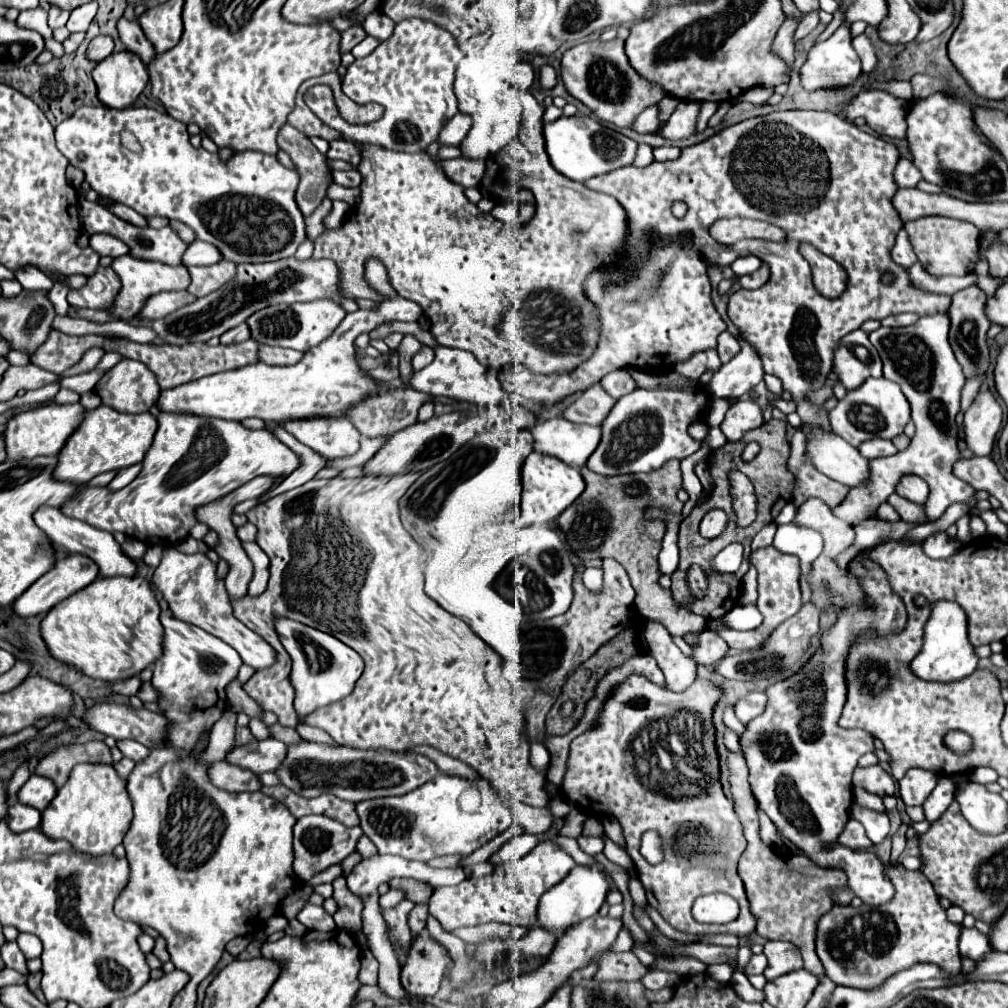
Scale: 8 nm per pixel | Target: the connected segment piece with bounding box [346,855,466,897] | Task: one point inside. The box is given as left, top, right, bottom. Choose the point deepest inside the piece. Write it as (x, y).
(364, 880)

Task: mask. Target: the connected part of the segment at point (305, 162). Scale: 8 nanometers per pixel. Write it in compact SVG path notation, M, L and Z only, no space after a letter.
M288 123L282 127L278 147L286 151L298 167L300 185L296 191L296 201L300 211L308 217L326 197L326 187L332 179L330 169L326 167L326 155L322 155L304 133Z

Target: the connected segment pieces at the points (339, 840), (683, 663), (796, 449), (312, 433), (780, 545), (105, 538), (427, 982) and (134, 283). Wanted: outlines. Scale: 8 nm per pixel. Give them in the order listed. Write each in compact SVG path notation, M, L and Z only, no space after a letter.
M306 815L294 825L294 871L302 881L310 881L316 871L340 863L344 857L356 851L356 843L362 837L360 827L344 827L326 815Z
M646 623L644 627L644 643L650 655L656 657L660 669L666 677L666 689L670 691L684 691L696 681L698 663L684 655L670 639L670 633L660 623Z
M796 431L794 437L792 437L788 469L796 477L796 481L794 481L794 497L792 497L794 505L800 505L810 497L818 497L828 507L834 507L850 493L848 485L842 485L842 483L818 473L810 465L810 461L804 457L804 433L802 431Z
M312 417L284 421L282 425L300 443L318 451L326 459L352 455L360 449L360 433L346 417Z
M777 528L772 545L782 553L794 553L802 561L802 597L810 601L810 589L806 583L806 575L810 563L822 553L823 538L819 533L808 528Z
M40 507L36 513L34 513L34 521L36 525L52 539L56 541L60 547L68 549L70 553L80 553L80 555L86 555L90 559L94 559L94 563L100 567L100 573L104 577L116 577L116 575L122 575L122 577L132 577L132 573L136 573L136 563L130 561L120 545L114 541L114 537L108 533L108 531L100 531L100 529L94 529L78 519L70 519L66 515L62 515L58 509L54 507Z
M418 935L408 949L406 965L402 967L402 987L420 997L434 997L450 963L452 957L444 945L432 937Z
M122 255L122 257L116 257L112 261L112 269L118 273L118 277L122 281L122 289L118 291L118 297L114 297L114 305L110 305L110 309L106 309L112 317L118 317L118 319L134 317L142 309L144 301L150 295L160 293L160 291L174 291L174 311L196 301L196 297L190 295L188 291L180 291L180 289L186 289L190 285L190 275L182 267L158 265L154 261L142 261L142 259L130 257L130 255Z

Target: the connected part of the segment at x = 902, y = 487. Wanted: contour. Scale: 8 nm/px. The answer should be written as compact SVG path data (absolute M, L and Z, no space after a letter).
M904 475L896 485L896 493L912 503L922 505L928 497L928 485L926 485L926 481L922 481L916 475Z

